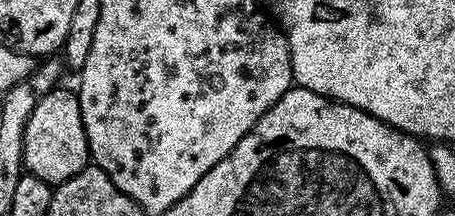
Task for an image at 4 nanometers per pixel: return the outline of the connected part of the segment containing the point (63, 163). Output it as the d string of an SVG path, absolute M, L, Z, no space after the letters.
M64 87L51 90L39 103L25 124L25 155L23 165L32 176L43 179L51 186L62 185L67 179L79 175L90 164L87 131L83 127L81 98Z

